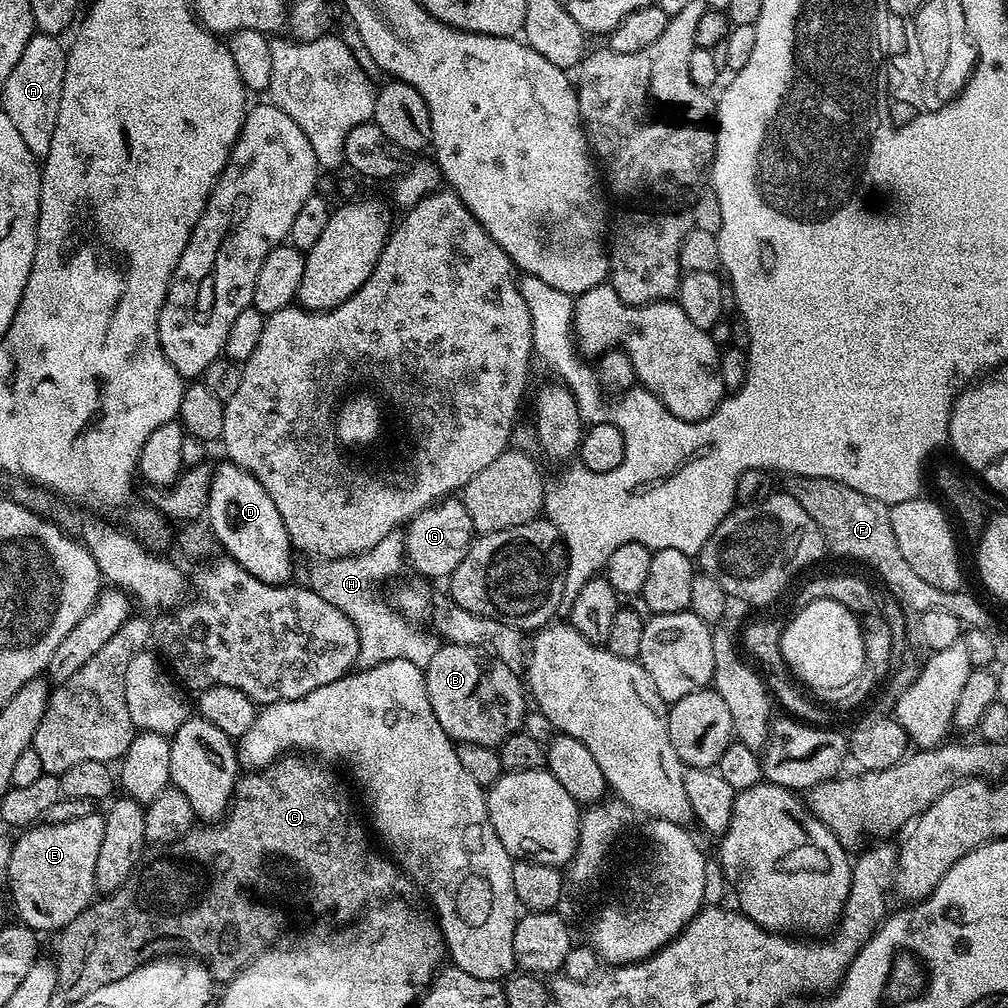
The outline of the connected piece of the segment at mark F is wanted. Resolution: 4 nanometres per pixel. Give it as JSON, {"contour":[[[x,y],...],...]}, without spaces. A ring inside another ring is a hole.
{"contour":[[[801,476],[789,479],[787,491],[800,503],[802,510],[814,518],[818,530],[822,530],[827,551],[836,556],[845,556],[848,560],[861,560],[869,564],[880,575],[898,606],[908,606],[918,613],[929,610],[949,611],[960,624],[967,629],[983,632],[993,631],[994,618],[987,608],[972,594],[959,588],[954,591],[942,591],[931,586],[913,567],[909,566],[902,555],[901,547],[894,536],[890,523],[891,507],[883,504],[878,498],[870,498],[870,494],[862,494],[858,490],[850,490],[842,482],[834,482],[826,478]]]}

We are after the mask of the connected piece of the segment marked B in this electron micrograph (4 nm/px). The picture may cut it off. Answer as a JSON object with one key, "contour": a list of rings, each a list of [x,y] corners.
{"contour":[[[441,643],[424,668],[426,694],[434,706],[434,718],[457,745],[473,744],[499,749],[510,734],[525,727],[524,711],[530,708],[521,677],[495,656],[470,646]]]}

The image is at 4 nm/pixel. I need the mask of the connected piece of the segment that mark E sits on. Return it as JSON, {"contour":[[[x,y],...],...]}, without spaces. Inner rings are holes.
{"contour":[[[93,814],[70,822],[51,824],[41,822],[21,831],[8,856],[8,884],[12,887],[12,900],[16,903],[19,923],[35,928],[37,933],[55,933],[70,923],[92,903],[98,889],[94,882],[94,865],[98,863],[98,850],[102,846],[103,815]]]}

